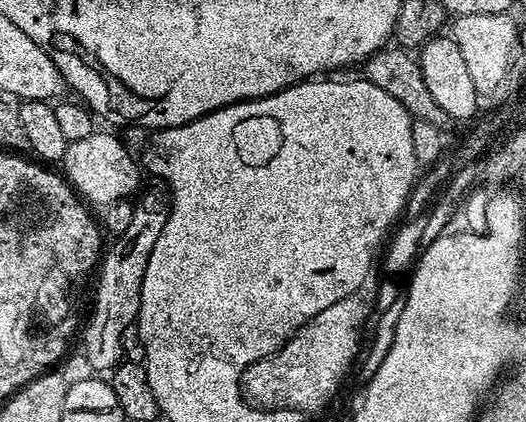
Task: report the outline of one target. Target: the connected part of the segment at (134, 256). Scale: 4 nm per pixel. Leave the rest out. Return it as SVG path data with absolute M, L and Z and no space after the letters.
M154 184L151 190L143 189L137 195L132 212L132 221L123 234L117 235L114 242L101 255L98 274L98 291L94 294L94 311L90 314L90 323L82 334L82 350L86 353L86 362L94 372L110 372L122 357L122 337L124 328L135 325L140 312L140 292L144 268L148 268L148 256L164 224L168 224L170 215L170 192L165 185Z

